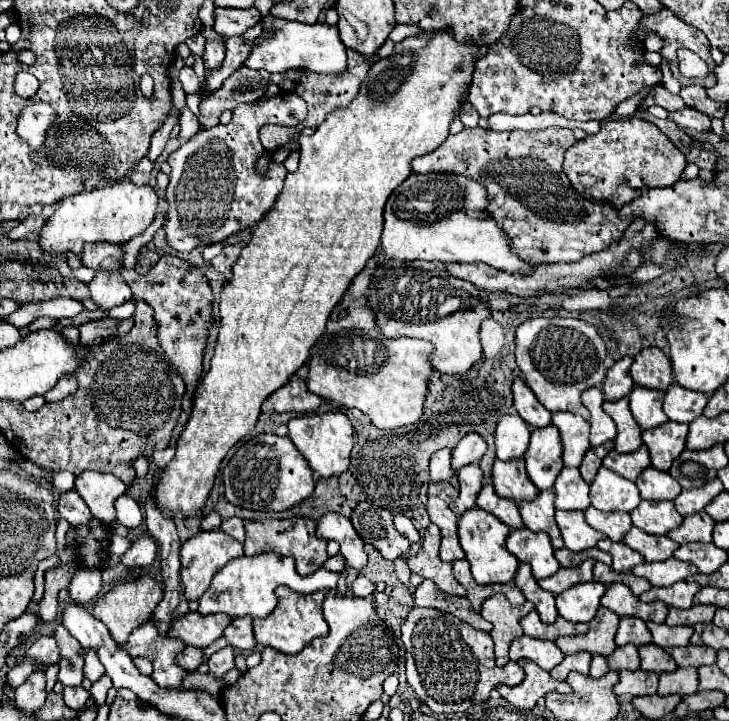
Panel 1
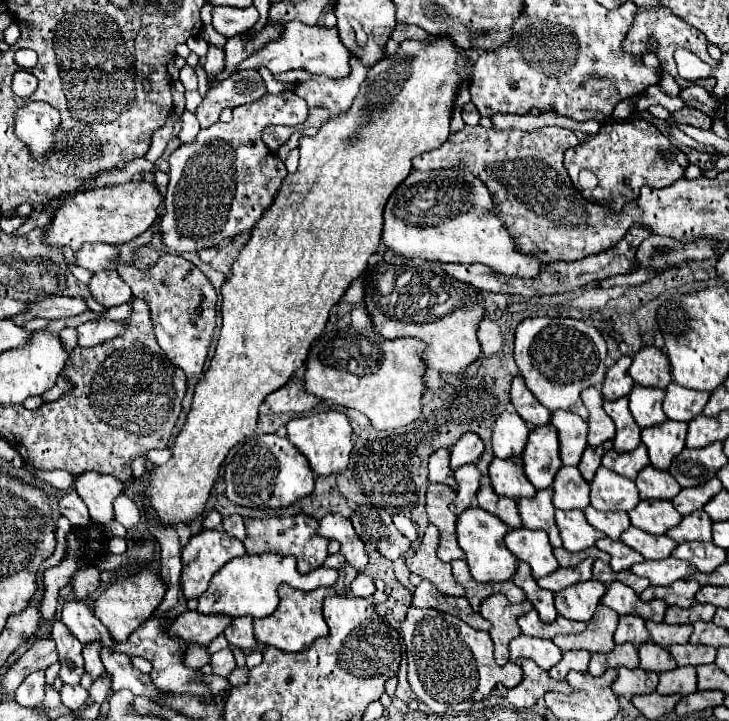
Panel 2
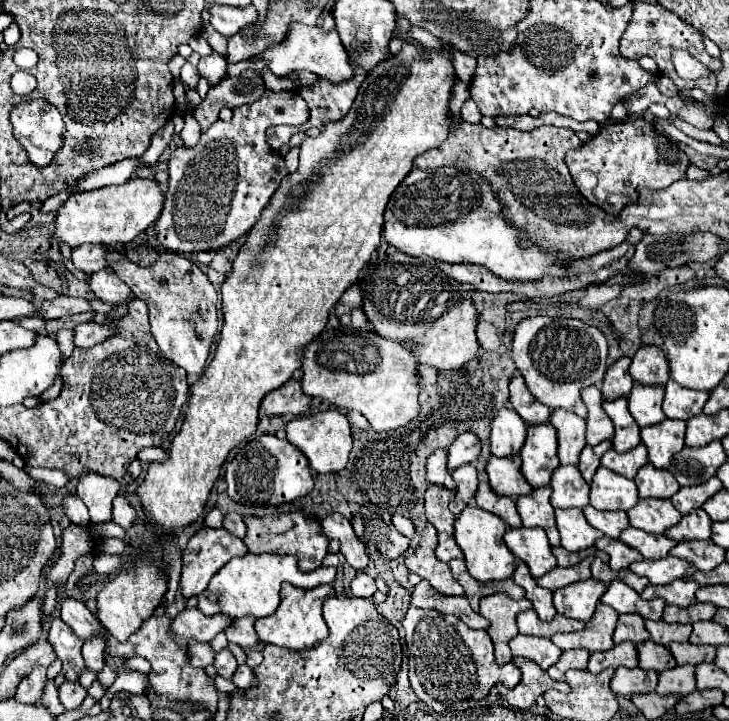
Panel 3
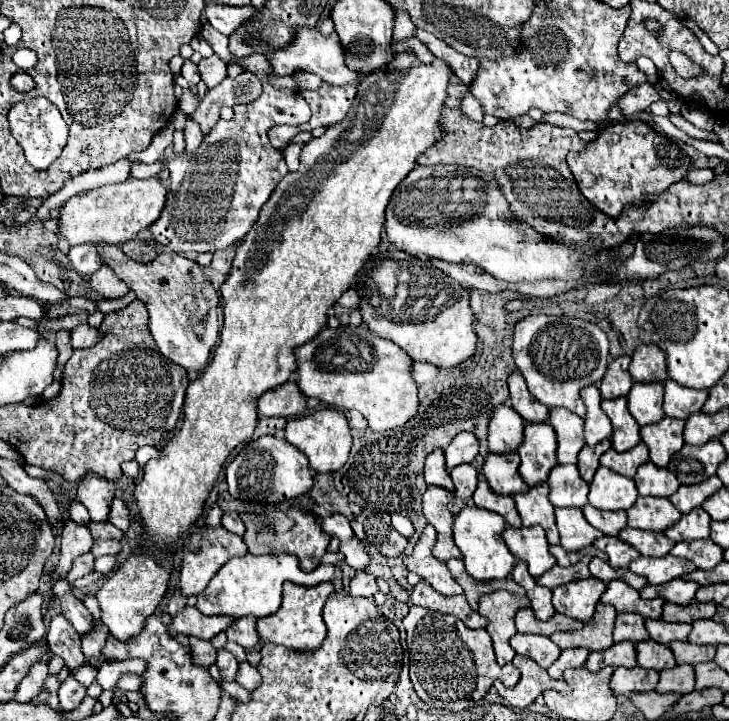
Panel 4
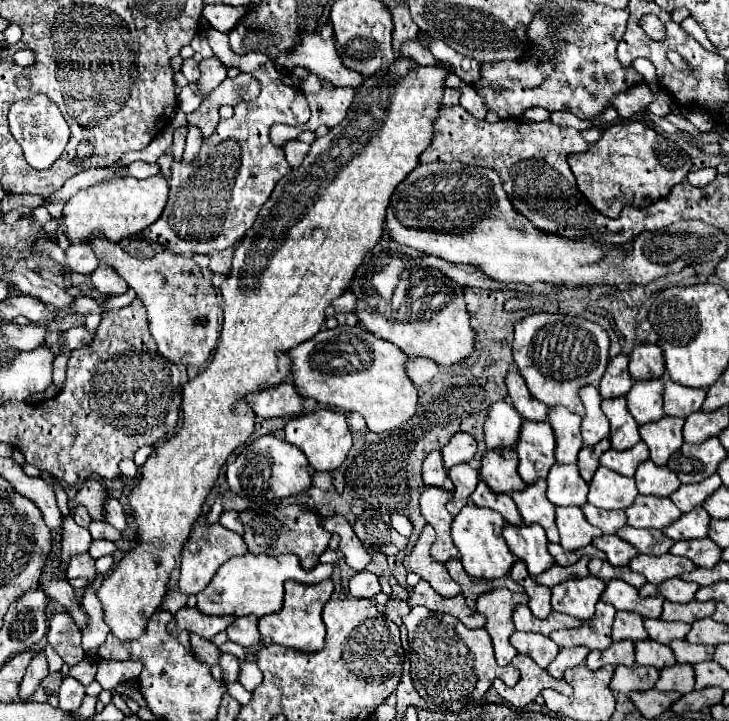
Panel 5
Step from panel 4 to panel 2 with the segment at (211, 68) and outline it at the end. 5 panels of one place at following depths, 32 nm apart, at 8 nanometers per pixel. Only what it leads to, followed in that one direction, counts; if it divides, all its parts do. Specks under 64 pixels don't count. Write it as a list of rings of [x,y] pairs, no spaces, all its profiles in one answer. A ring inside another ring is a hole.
[[[208,44],[208,54],[204,58],[200,58],[200,62],[202,62],[202,68],[206,70],[208,78],[214,78],[214,74],[218,74],[218,70],[222,70],[222,66],[224,66],[224,50]]]

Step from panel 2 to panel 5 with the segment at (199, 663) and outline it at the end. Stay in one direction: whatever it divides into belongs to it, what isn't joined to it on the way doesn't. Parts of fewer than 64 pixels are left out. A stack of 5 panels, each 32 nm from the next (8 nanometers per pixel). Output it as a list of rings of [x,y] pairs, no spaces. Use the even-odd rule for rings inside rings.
[[[192,634],[192,636],[190,636],[190,644],[192,644],[194,656],[196,656],[200,662],[208,662],[210,666],[214,666],[214,664],[218,662],[220,650],[218,650],[212,642],[208,642],[208,640],[198,638],[196,634]]]

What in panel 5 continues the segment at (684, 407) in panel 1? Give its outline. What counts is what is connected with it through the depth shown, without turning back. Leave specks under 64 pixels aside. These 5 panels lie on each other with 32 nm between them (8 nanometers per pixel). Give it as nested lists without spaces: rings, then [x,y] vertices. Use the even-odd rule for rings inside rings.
[[[666,380],[666,388],[664,388],[664,412],[668,416],[688,418],[690,414],[694,414],[694,412],[698,412],[702,408],[704,398],[706,398],[706,390],[686,388],[682,384]]]

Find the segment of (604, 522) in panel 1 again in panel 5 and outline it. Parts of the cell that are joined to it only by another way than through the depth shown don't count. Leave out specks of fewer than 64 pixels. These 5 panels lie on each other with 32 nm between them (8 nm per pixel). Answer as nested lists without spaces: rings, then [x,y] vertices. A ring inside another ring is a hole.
[[[584,504],[582,506],[582,512],[586,516],[586,520],[600,528],[604,534],[616,534],[618,528],[626,526],[626,514],[624,510],[612,510],[612,512],[606,512],[606,510],[600,510],[592,504]]]

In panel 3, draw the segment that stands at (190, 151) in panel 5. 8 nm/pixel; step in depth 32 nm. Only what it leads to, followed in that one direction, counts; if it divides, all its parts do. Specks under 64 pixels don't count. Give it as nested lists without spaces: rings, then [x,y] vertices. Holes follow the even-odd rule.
[[[186,112],[184,114],[184,128],[180,132],[180,138],[184,142],[184,146],[196,146],[198,144],[198,138],[200,138],[200,126],[196,122],[196,118]]]

